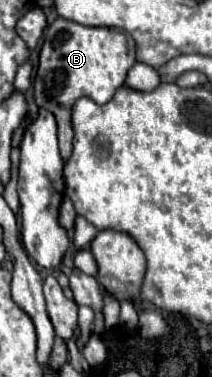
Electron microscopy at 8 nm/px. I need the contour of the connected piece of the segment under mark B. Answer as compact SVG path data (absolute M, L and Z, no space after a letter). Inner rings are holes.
M57 18L47 26L39 54L39 68L35 74L35 100L41 108L51 110L57 118L59 148L65 162L71 156L73 132L69 108L73 102L81 96L89 96L97 104L109 102L115 90L125 84L127 72L135 62L135 42L123 32L115 32L111 28L89 28L65 18Z

